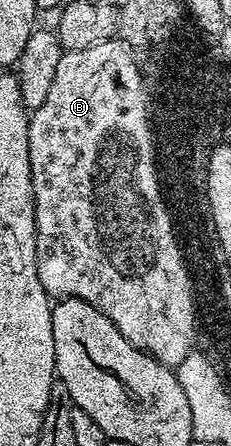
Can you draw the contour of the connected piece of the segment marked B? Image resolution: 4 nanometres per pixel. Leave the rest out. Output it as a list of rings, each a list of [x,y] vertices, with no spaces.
[[[117,37],[110,38],[104,44],[92,44],[92,48],[84,48],[83,50],[67,50],[63,53],[60,65],[56,68],[56,80],[52,80],[52,88],[48,92],[47,99],[44,100],[44,104],[40,104],[40,108],[38,110],[35,110],[30,114],[28,152],[30,153],[30,171],[32,172],[32,184],[34,185],[34,219],[36,220],[36,236],[38,237],[36,260],[38,261],[40,284],[44,284],[44,288],[46,289],[47,294],[50,295],[51,299],[61,300],[64,298],[80,298],[88,304],[92,304],[101,314],[108,316],[108,318],[112,320],[112,324],[116,324],[116,328],[120,328],[120,336],[124,336],[124,340],[128,340],[138,350],[143,350],[145,354],[150,354],[156,360],[160,360],[165,366],[177,368],[181,362],[190,355],[187,351],[187,347],[190,346],[191,334],[193,333],[193,316],[197,314],[199,307],[196,305],[195,285],[192,281],[192,275],[186,267],[183,247],[180,245],[180,238],[176,233],[171,207],[168,205],[167,199],[164,197],[164,186],[160,181],[158,164],[156,161],[156,147],[150,139],[150,131],[152,128],[148,128],[146,123],[146,105],[144,105],[142,94],[142,90],[146,87],[146,85],[147,83],[144,81],[142,67],[139,66],[134,51]]]

